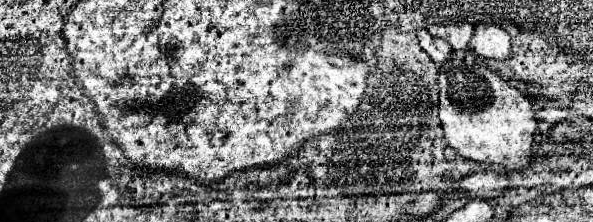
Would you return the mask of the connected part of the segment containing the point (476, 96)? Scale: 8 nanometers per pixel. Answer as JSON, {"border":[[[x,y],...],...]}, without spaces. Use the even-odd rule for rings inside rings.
{"border":[[[451,52],[451,60],[439,68],[439,120],[447,144],[463,158],[509,170],[531,164],[533,132],[537,120],[527,96],[509,86],[471,52]]]}

